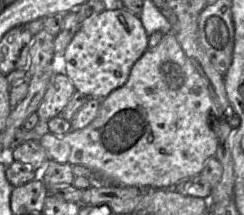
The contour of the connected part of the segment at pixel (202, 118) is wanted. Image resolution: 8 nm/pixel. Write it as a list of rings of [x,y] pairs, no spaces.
[[[170,32],[134,64],[127,82],[102,100],[98,115],[88,126],[72,129],[65,135],[48,131],[39,143],[50,159],[71,166],[84,166],[110,185],[173,189],[181,180],[199,175],[206,162],[216,155],[218,143],[213,126],[219,120],[225,118],[219,114],[205,79],[186,56],[174,33]]]

